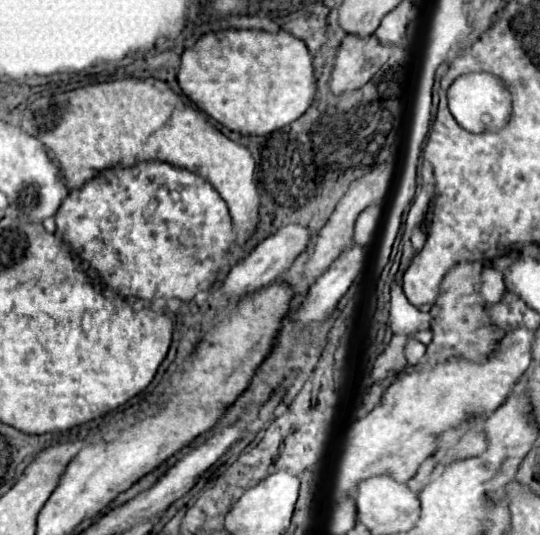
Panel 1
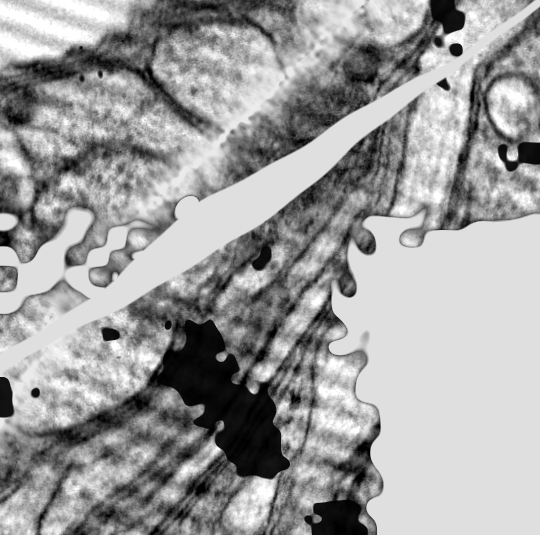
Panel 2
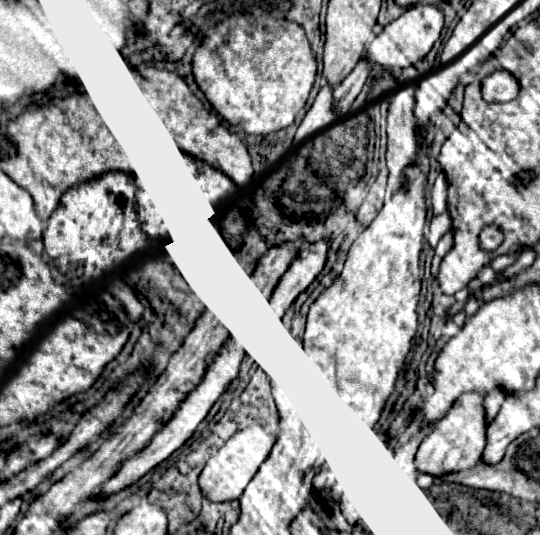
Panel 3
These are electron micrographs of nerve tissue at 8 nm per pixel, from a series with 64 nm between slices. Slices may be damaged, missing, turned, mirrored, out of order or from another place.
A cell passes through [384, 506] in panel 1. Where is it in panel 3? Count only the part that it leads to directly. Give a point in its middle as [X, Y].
[458, 443]

